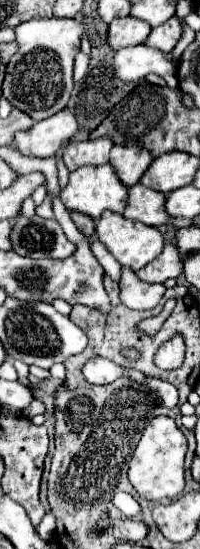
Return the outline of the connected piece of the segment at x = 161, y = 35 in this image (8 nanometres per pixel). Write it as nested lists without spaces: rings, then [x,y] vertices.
[[[172,17],[172,19],[168,19],[166,23],[154,27],[154,29],[150,31],[148,39],[144,41],[144,45],[154,47],[154,49],[158,49],[158,51],[162,51],[162,53],[170,53],[170,51],[174,49],[174,45],[178,43],[180,35],[182,35],[180,21],[178,21],[176,17]]]

